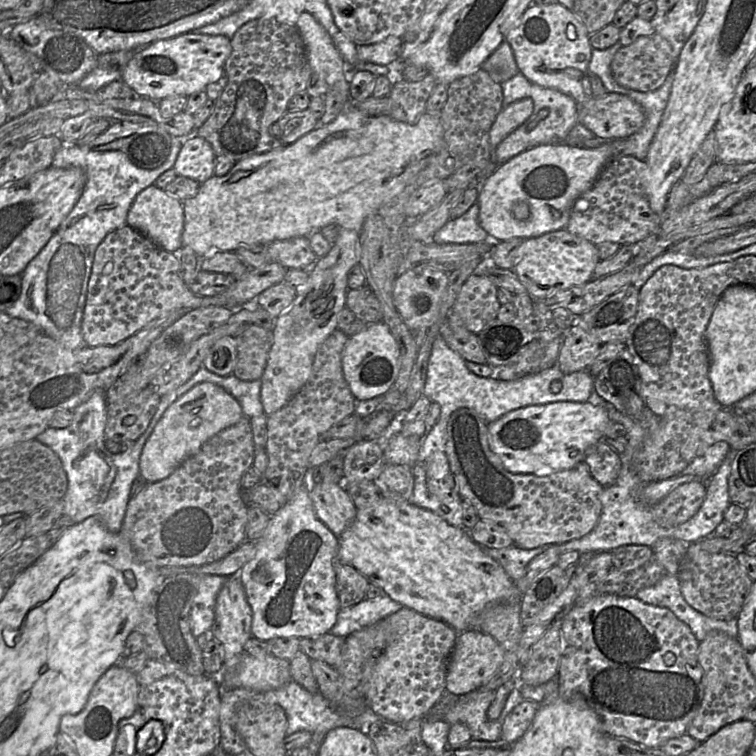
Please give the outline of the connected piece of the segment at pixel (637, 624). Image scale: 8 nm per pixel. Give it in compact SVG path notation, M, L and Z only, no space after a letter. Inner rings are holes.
M595 594L588 598L587 600L583 600L577 605L575 605L562 619L561 621L561 636L562 636L562 652L561 652L561 658L560 658L560 664L558 669L558 675L557 675L557 681L558 681L558 696L562 699L568 700L572 698L574 695L582 695L587 703L590 705L590 707L597 713L599 716L603 730L606 734L617 737L617 738L626 738L628 740L640 743L646 747L650 748L661 748L663 744L665 744L668 740L680 737L684 735L688 729L688 726L694 717L695 713L697 712L701 701L703 699L704 695L704 673L703 669L698 661L698 648L699 648L699 641L696 639L695 635L691 631L688 625L686 625L684 622L679 620L673 612L671 612L667 608L653 606L650 604L646 604L639 600L636 597L623 597L623 596L617 596L615 594Z

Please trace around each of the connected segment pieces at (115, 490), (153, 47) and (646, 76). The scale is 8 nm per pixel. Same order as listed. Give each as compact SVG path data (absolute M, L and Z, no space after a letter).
M95 390L85 402L73 409L72 413L73 419L68 427L48 427L36 437L59 456L66 472L68 487L63 498L64 514L74 523L96 515L110 532L118 533L131 498L133 481L140 474L141 453L160 419L151 419L146 431L135 441L132 449L112 454L105 446L106 390Z
M188 32L173 38L157 40L135 51L122 73L121 81L132 88L138 96L154 101L160 101L171 96L188 97L193 93L205 90L208 84L219 78L231 52L231 39L224 35Z
M657 33L639 37L632 44L622 46L611 62L611 72L615 81L625 87L640 92L659 88L675 65L670 43Z

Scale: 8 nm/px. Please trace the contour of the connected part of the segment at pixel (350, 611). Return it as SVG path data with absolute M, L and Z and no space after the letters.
M387 594L372 599L365 598L353 606L340 609L336 622L329 633L347 637L353 632L376 624L402 607Z

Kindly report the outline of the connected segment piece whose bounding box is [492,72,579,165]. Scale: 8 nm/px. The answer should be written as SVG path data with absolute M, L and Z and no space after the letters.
M521 72L502 85L503 108L523 98L531 98L533 112L517 129L511 132L497 147L492 149L492 162L503 164L514 156L538 145L563 144L570 130L578 123L578 104L570 96L551 88L545 88L528 80Z

